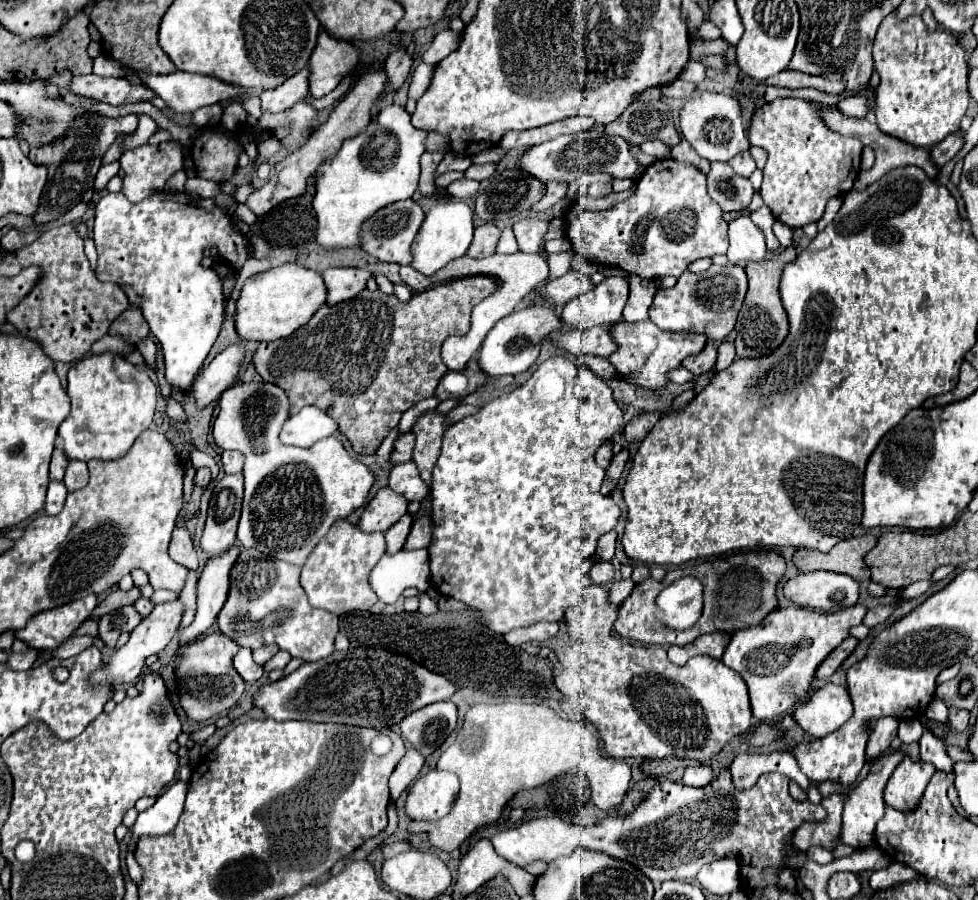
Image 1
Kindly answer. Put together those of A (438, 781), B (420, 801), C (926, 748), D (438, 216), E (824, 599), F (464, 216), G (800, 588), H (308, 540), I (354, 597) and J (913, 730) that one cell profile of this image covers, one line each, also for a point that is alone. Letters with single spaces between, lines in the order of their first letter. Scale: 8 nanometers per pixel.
A B
C
D F
E G
H
I
J

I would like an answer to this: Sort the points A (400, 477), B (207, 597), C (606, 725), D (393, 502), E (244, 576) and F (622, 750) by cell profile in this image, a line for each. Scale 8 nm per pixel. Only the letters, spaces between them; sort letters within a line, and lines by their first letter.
A
B
C F
D
E

